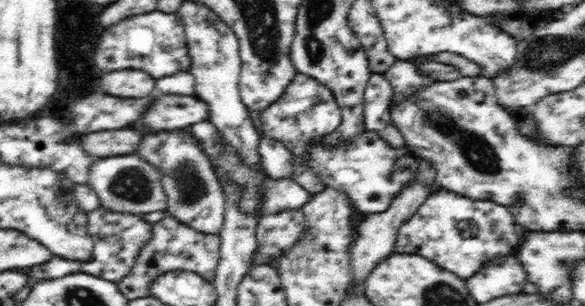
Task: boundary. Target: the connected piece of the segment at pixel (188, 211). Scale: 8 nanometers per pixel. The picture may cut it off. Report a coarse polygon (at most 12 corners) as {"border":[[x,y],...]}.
{"border":[[183,130],[143,135],[166,213],[217,234],[225,196],[213,162]]}

